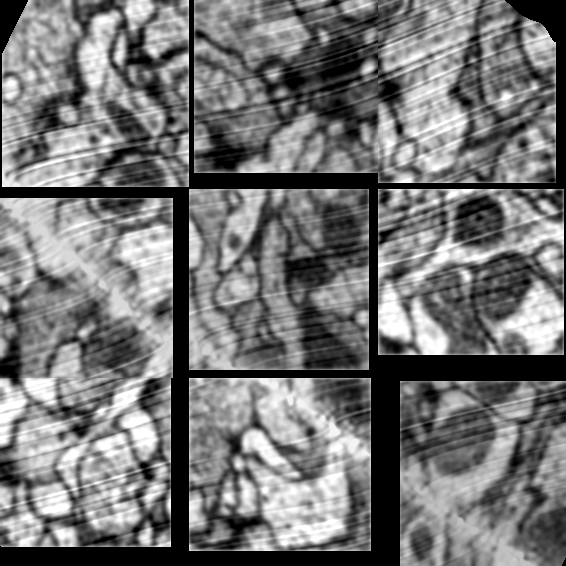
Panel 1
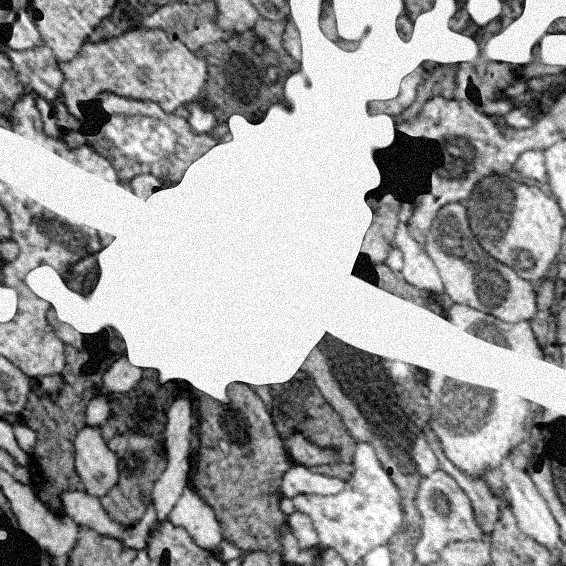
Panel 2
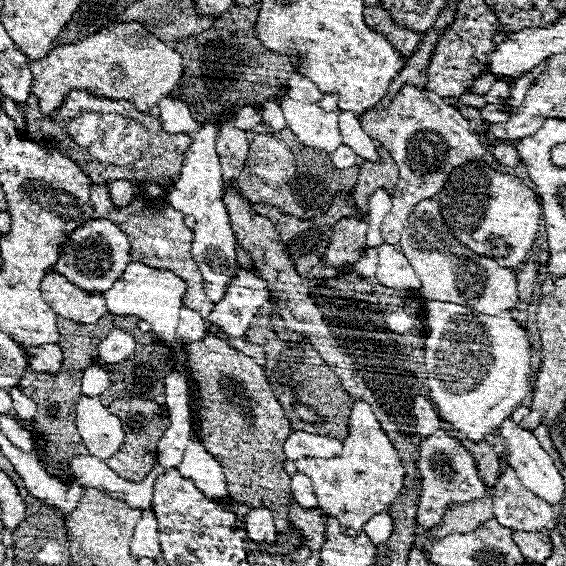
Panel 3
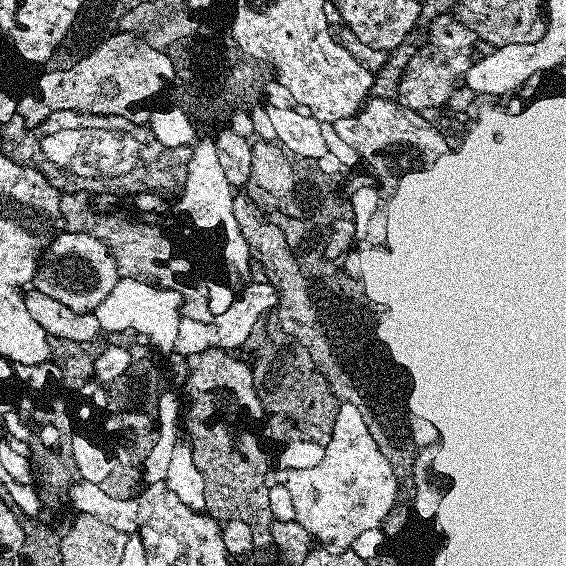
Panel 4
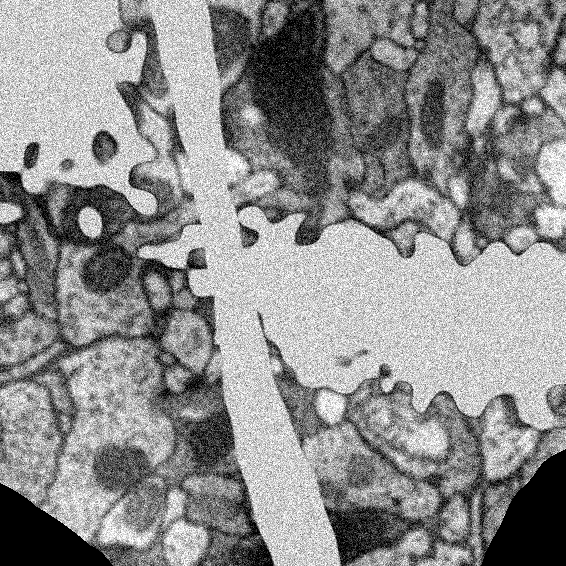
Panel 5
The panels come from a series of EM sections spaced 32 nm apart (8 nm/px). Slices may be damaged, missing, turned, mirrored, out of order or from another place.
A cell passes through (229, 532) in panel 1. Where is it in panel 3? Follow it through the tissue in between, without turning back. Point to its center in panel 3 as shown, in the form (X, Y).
(288, 543)

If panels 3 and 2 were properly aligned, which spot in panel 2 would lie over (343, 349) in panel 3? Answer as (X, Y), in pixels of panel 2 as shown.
(344, 393)

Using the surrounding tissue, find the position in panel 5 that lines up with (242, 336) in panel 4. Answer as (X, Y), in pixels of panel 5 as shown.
(402, 186)

